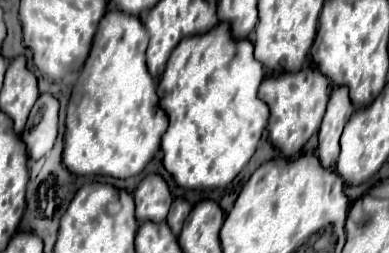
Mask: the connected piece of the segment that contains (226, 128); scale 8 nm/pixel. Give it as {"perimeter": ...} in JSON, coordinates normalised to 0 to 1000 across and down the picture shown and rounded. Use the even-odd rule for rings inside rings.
{"perimeter":[[[560,91],[530,138],[468,154],[442,202],[427,281],[406,328],[406,375],[411,423],[422,423],[422,447],[437,470],[437,502],[416,542],[416,644],[458,739],[483,755],[581,739],[632,660],[689,478],[689,415],[658,375],[679,296],[684,281],[674,249],[653,233],[648,170],[638,154],[627,154],[627,170],[607,170],[581,91]]]}

